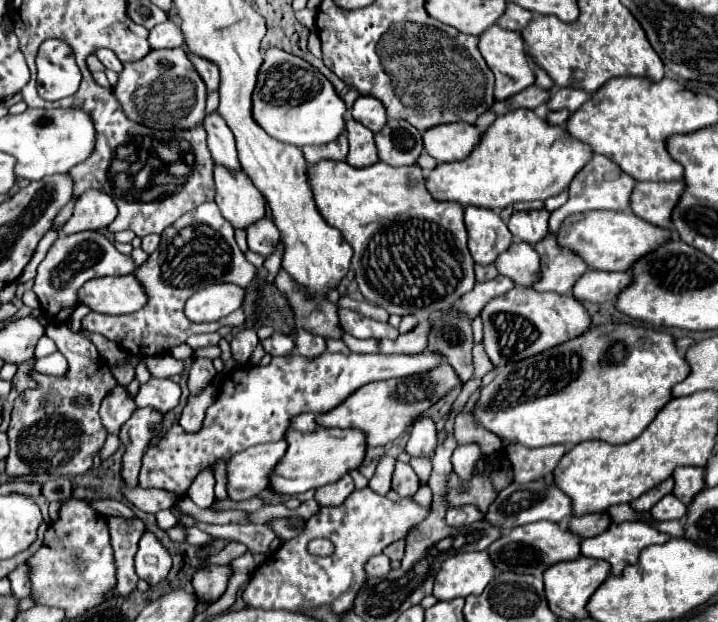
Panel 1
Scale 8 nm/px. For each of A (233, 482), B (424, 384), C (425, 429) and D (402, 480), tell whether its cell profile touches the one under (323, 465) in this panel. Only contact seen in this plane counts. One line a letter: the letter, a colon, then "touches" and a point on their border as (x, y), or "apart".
A: touches (277, 462)
B: touches (342, 428)
C: apart
D: apart

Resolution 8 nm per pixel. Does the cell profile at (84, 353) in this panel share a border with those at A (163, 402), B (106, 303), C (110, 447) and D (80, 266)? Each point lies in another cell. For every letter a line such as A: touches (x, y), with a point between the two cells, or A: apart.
A: apart
B: apart
C: touches (104, 443)
D: touches (58, 323)

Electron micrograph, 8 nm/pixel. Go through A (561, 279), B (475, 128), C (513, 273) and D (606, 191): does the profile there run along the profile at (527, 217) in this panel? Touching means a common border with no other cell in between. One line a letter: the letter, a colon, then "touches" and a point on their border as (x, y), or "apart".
A: touches (542, 239)
B: apart
C: touches (524, 242)
D: touches (548, 221)

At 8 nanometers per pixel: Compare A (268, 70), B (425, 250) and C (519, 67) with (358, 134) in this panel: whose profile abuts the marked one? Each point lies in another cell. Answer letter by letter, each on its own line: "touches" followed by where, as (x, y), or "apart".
A: touches (345, 121)
B: touches (361, 167)
C: apart

